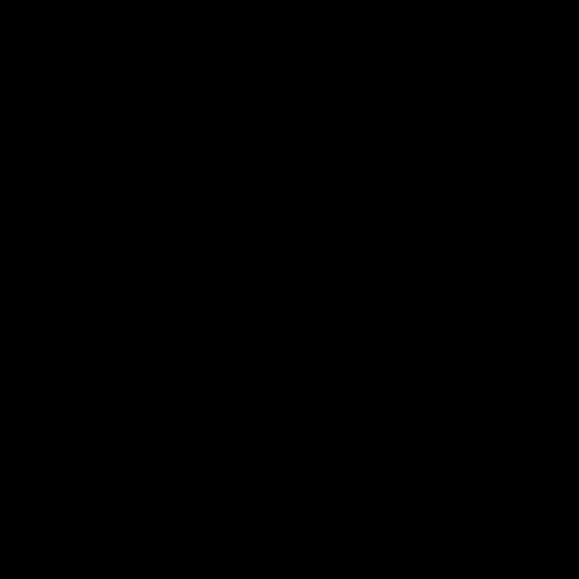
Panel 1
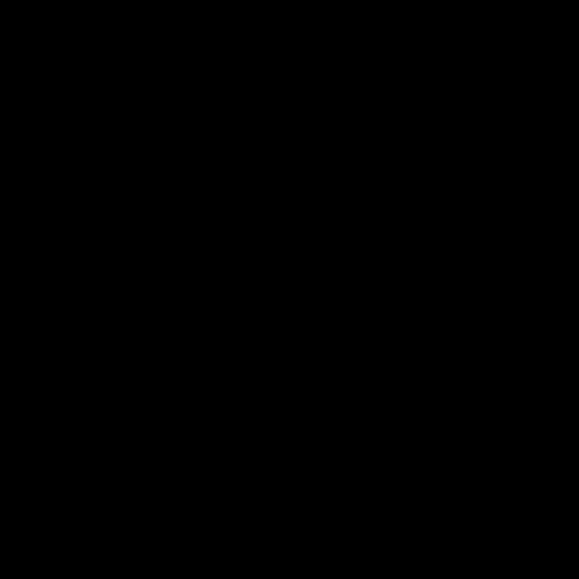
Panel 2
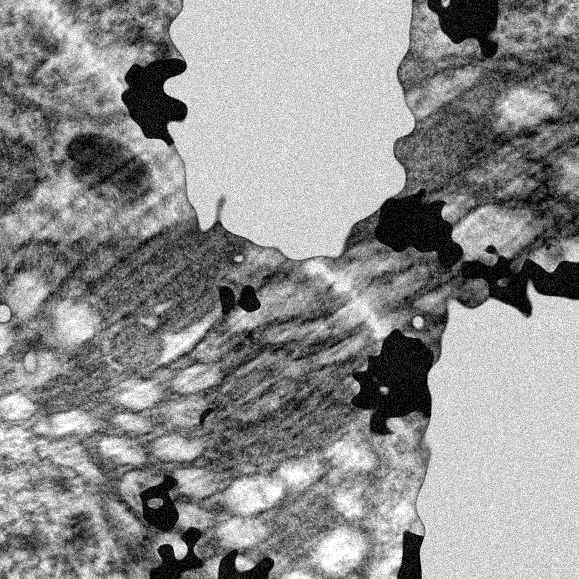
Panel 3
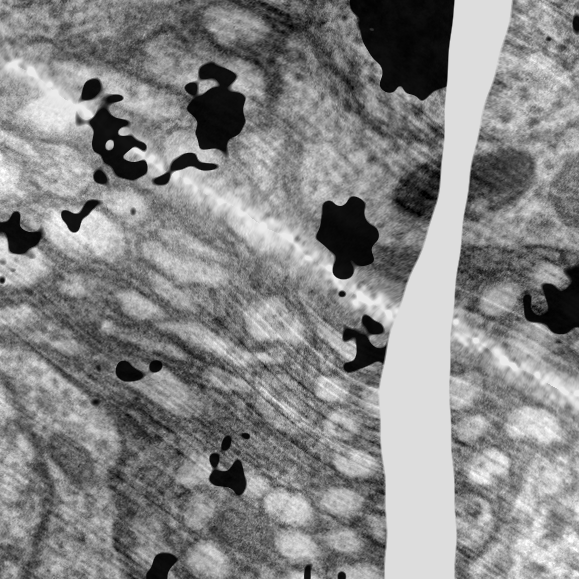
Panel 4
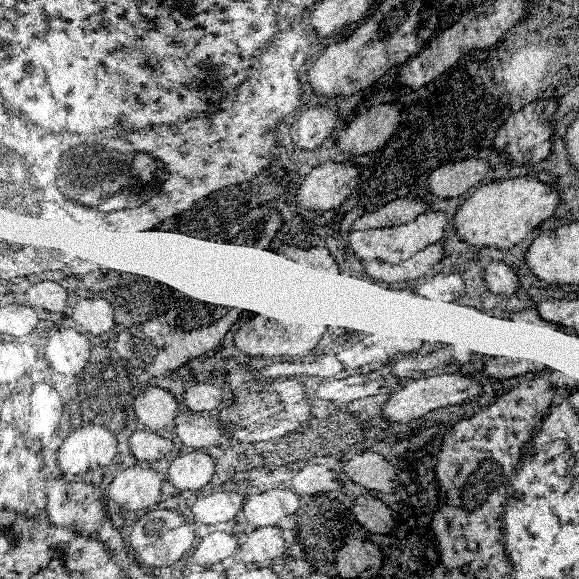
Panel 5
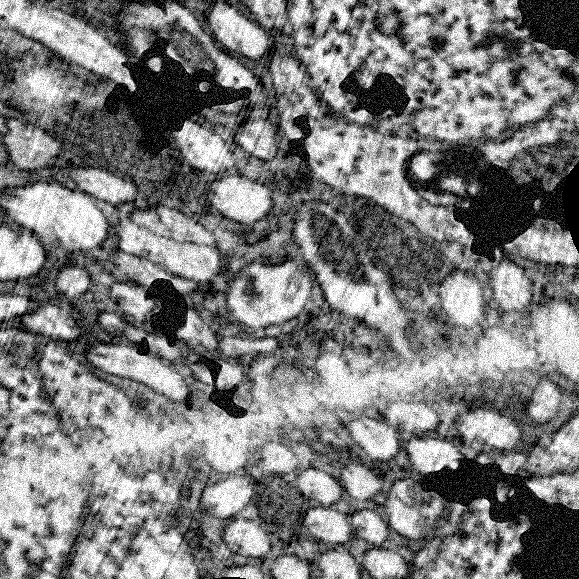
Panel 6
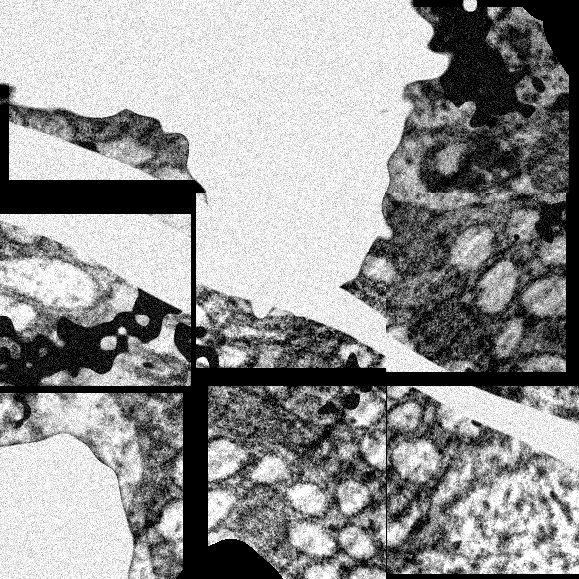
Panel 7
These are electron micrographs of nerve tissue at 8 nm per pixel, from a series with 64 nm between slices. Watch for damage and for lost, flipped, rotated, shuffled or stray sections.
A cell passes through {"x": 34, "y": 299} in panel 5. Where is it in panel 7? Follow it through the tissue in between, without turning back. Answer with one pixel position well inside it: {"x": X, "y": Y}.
{"x": 525, "y": 225}

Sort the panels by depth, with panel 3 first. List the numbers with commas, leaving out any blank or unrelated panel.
3, 4, 5, 6, 7

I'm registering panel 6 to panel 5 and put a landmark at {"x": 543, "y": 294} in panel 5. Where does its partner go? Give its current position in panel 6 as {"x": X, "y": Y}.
{"x": 38, "y": 292}

